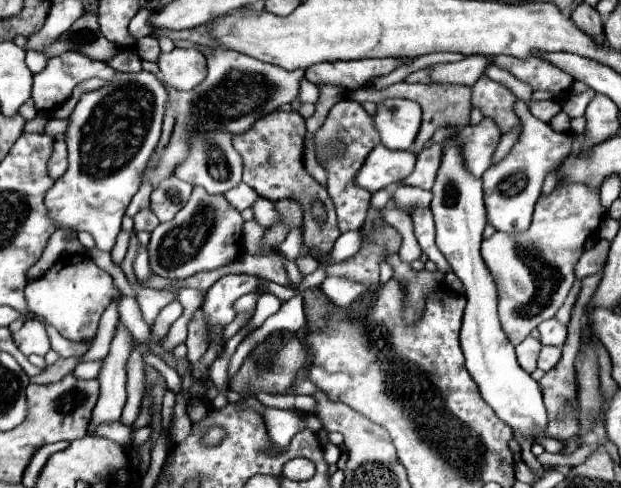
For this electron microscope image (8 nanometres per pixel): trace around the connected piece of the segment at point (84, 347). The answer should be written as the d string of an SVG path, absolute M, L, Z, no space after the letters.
M47 324L47 334L51 340L51 348L61 356L61 358L71 358L71 356L81 356L87 352L93 341L73 342L63 338L53 326Z

